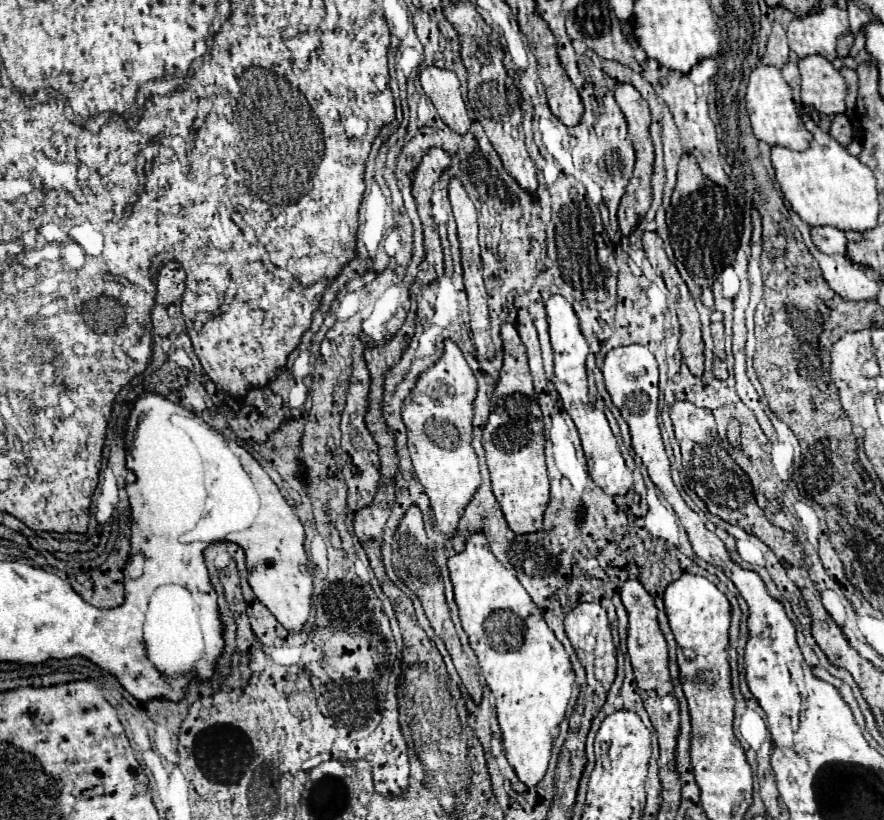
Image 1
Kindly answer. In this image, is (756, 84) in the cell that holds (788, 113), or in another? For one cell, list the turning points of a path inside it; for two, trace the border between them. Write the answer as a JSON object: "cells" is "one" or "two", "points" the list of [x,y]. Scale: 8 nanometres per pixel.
{"cells":"one","points":[[769,103]]}

